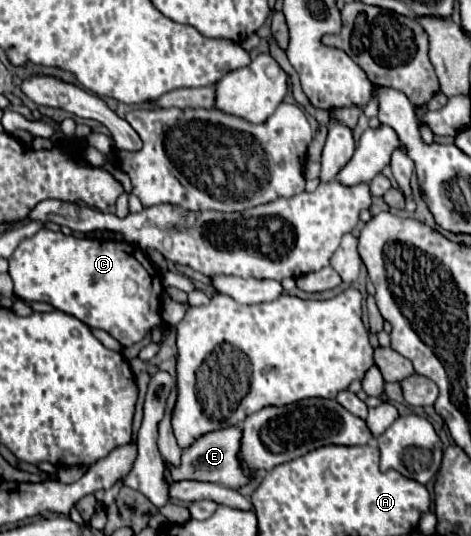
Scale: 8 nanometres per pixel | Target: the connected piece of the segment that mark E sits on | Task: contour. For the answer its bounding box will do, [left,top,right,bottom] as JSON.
[169,427,249,489]

